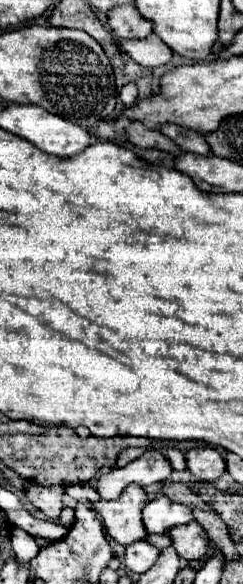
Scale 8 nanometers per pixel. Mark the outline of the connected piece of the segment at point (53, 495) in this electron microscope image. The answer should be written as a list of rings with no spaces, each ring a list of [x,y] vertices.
[[[36,483],[24,491],[30,503],[34,503],[48,519],[54,519],[54,521],[60,519],[60,513],[64,509],[62,493],[64,493],[64,487],[42,487]]]

